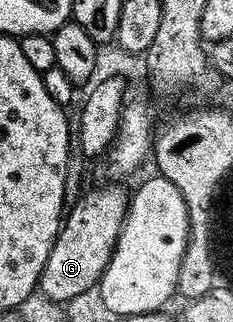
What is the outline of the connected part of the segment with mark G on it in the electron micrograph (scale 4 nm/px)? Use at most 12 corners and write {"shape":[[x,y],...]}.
{"shape":[[122,184],[65,211],[38,278],[66,304],[97,287],[128,209]]}

